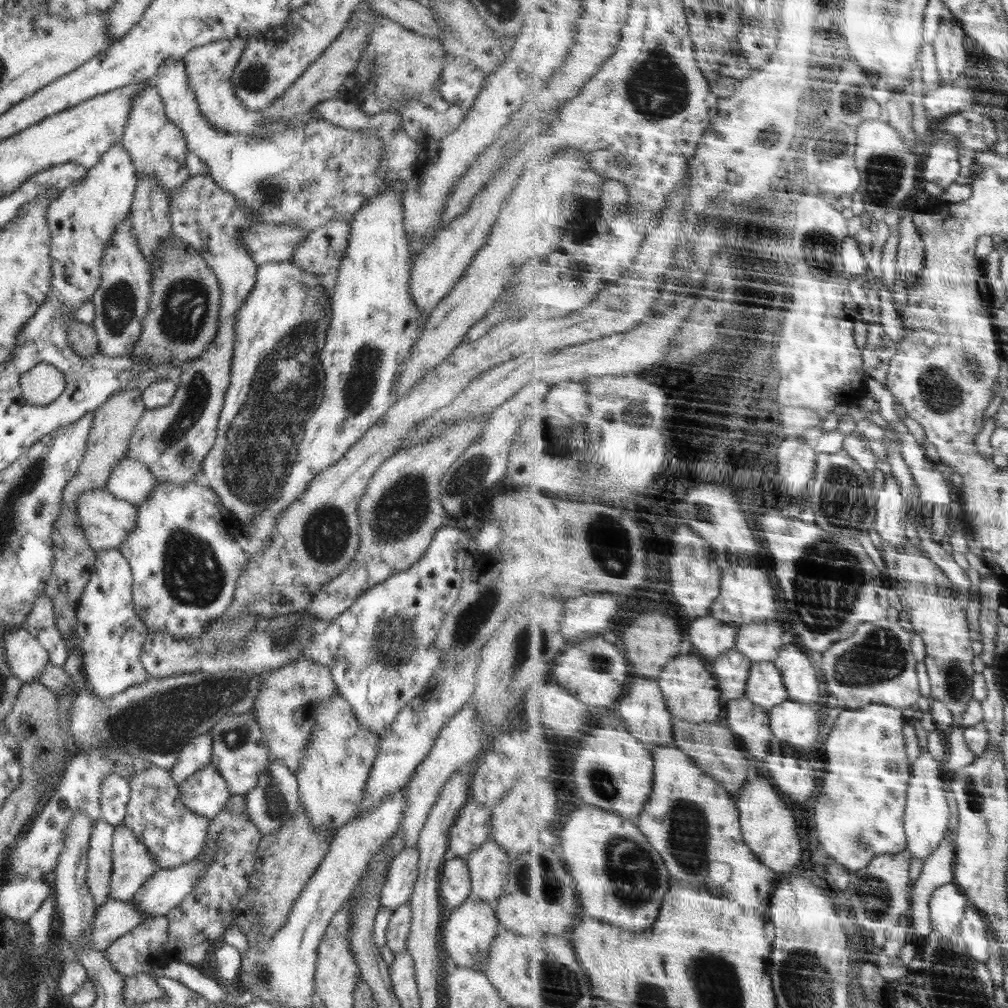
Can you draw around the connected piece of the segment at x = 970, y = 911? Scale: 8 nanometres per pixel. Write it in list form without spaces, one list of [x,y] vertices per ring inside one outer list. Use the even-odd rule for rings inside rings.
[[[976,906],[967,908],[961,924],[960,934],[969,948],[969,953],[981,963],[986,963],[992,956],[992,944],[988,936],[988,919]]]

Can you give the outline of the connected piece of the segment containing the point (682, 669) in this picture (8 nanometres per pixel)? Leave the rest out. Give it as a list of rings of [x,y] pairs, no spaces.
[[[692,650],[689,653],[679,654],[672,662],[664,667],[659,681],[666,695],[667,703],[674,717],[693,723],[716,723],[722,714],[722,695],[718,690],[718,679],[712,676],[706,663],[708,659]]]

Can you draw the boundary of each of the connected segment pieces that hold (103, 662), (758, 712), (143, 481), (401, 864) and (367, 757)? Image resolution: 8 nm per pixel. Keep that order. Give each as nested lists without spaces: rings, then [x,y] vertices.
[[[119,549],[98,551],[96,566],[80,595],[76,633],[80,640],[87,685],[99,699],[111,699],[128,687],[142,684],[150,678],[140,658],[150,631],[136,614],[132,583],[130,566]]]
[[[747,696],[726,703],[726,719],[729,727],[742,737],[748,752],[766,760],[771,755],[775,732],[771,711],[756,704]]]
[[[126,456],[114,467],[107,482],[107,492],[130,502],[136,508],[150,496],[150,492],[158,484],[157,478],[144,463]]]
[[[406,848],[389,864],[387,877],[379,892],[379,903],[390,910],[409,902],[418,874],[419,850]]]
[[[334,695],[319,706],[303,752],[302,766],[295,774],[299,797],[318,832],[334,836],[336,829],[356,818],[380,741],[381,732],[361,726],[350,703],[342,695]]]

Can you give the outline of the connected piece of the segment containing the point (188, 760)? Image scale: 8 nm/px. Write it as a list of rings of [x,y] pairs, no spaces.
[[[205,733],[192,738],[182,747],[176,764],[169,773],[172,782],[181,786],[188,777],[203,770],[210,763],[212,741],[211,734]]]

